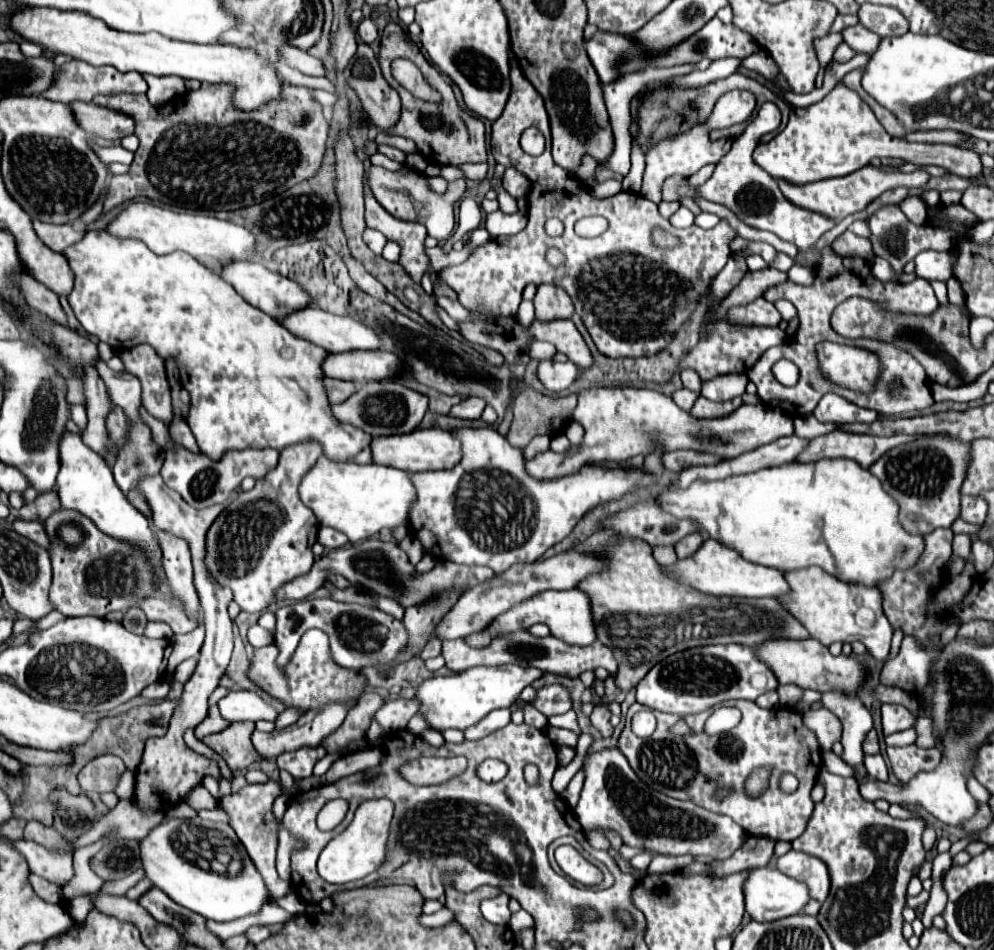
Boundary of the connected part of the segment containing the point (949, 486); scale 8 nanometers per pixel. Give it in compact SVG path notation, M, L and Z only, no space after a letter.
M934 435L922 437L914 443L904 443L884 453L876 463L868 467L876 475L890 497L896 499L900 513L900 525L912 535L926 535L938 527L950 527L960 515L960 487L966 477L970 443L956 437Z

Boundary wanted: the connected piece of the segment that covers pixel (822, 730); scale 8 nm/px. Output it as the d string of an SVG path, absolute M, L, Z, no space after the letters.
M818 709L818 711L806 711L804 713L804 723L816 733L818 743L822 751L830 751L836 741L840 741L842 735L842 723L840 719L830 713L828 709Z

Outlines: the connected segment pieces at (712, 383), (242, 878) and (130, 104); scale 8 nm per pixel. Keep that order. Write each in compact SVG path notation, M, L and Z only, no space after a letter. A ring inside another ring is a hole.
M728 373L728 375L718 375L708 381L702 381L702 395L710 401L728 401L738 395L744 395L748 383L746 373Z
M200 817L194 819L168 819L154 827L140 841L140 859L146 879L152 881L154 887L162 889L170 899L178 905L204 915L212 921L232 921L250 913L260 911L262 903L270 897L260 873L254 869L244 845L238 841L236 833L226 823L204 821Z
M202 83L198 91L174 97L168 103L168 111L156 111L146 95L122 93L114 97L94 97L96 105L130 115L136 125L134 133L140 139L140 147L134 153L134 161L130 163L128 173L112 177L104 209L112 209L114 205L130 201L134 197L146 197L182 209L234 211L258 201L266 201L266 197L284 193L298 181L316 175L316 169L324 155L328 121L322 115L322 105L312 99L308 87L290 83L282 85L280 99L268 101L254 111L236 109L232 97L234 85L228 83Z

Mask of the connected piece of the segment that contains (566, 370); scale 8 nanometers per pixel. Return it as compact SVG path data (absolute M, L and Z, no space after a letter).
M540 361L538 363L538 381L548 389L548 391L564 391L568 389L576 379L580 371L576 369L574 363L558 363L558 361Z

